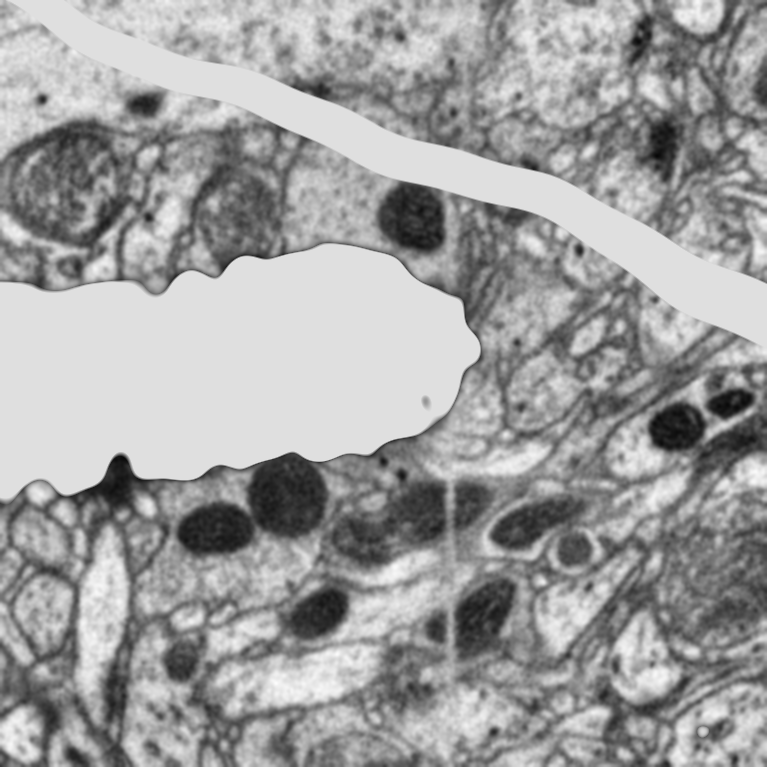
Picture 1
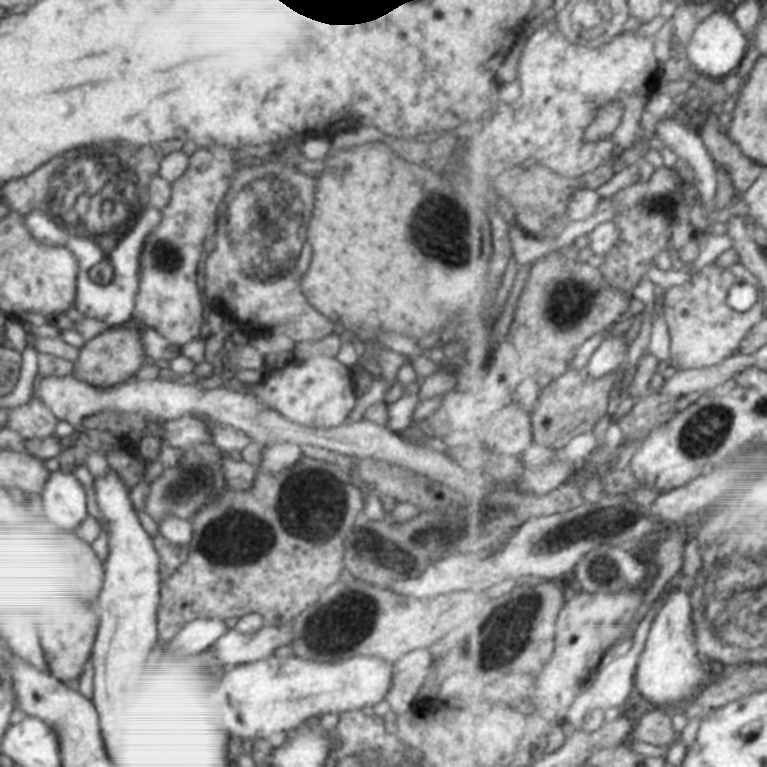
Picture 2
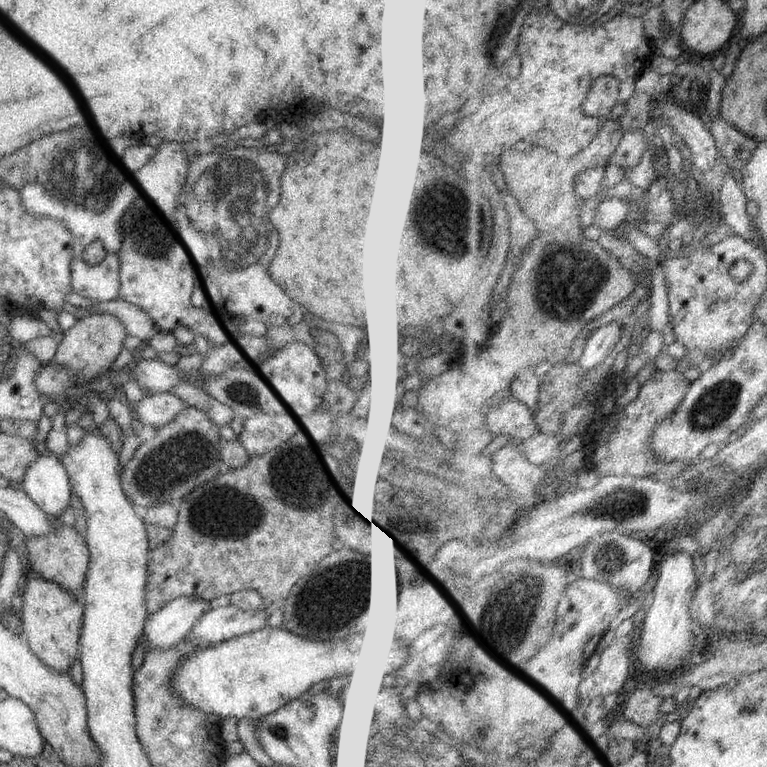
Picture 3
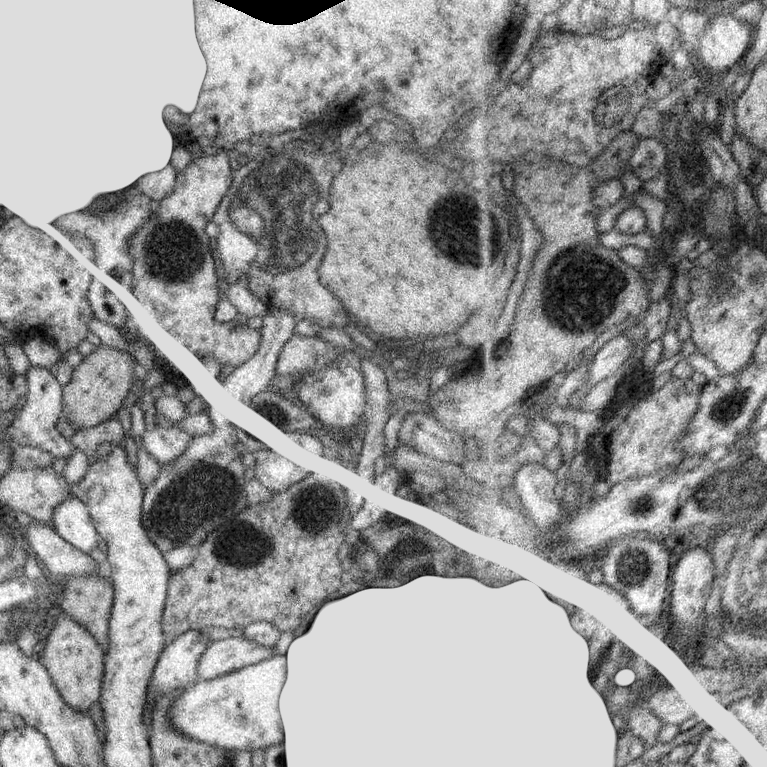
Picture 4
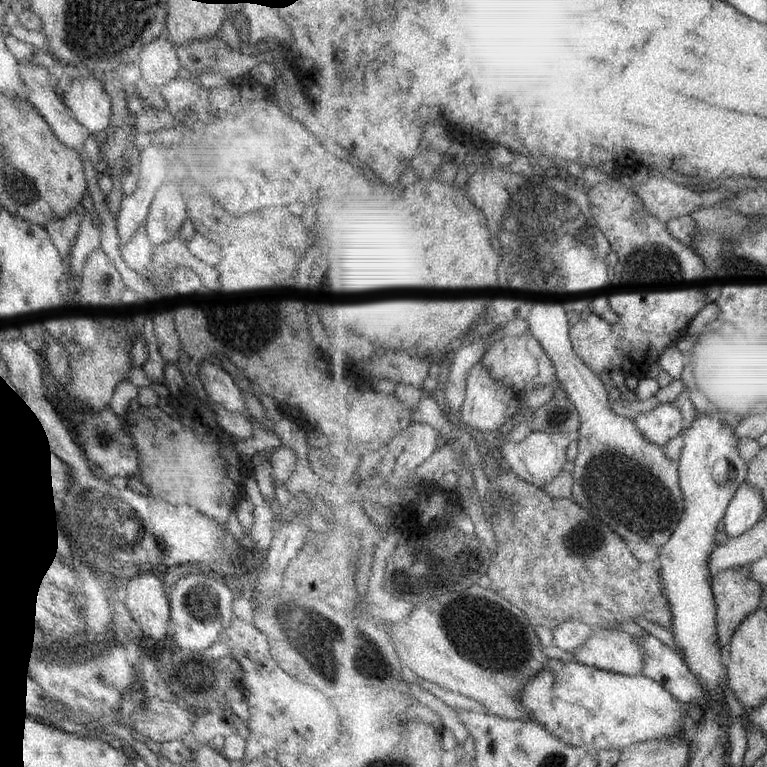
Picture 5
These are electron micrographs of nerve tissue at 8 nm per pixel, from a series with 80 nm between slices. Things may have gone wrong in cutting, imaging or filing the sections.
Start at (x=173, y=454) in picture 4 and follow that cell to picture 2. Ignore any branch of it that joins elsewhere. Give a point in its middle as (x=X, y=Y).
(x=187, y=431)

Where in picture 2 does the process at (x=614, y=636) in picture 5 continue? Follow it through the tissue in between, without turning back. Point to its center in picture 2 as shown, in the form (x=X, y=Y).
(x=232, y=648)

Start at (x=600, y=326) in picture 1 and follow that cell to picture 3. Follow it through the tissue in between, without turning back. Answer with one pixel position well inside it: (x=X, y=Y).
(x=606, y=340)

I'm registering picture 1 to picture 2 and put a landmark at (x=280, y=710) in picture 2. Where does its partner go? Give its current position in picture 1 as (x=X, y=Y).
(x=254, y=701)

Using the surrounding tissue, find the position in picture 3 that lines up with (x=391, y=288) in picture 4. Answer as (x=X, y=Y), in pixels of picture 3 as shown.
(x=343, y=283)

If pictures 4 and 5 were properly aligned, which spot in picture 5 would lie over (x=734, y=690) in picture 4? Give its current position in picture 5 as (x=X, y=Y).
(x=111, y=727)

